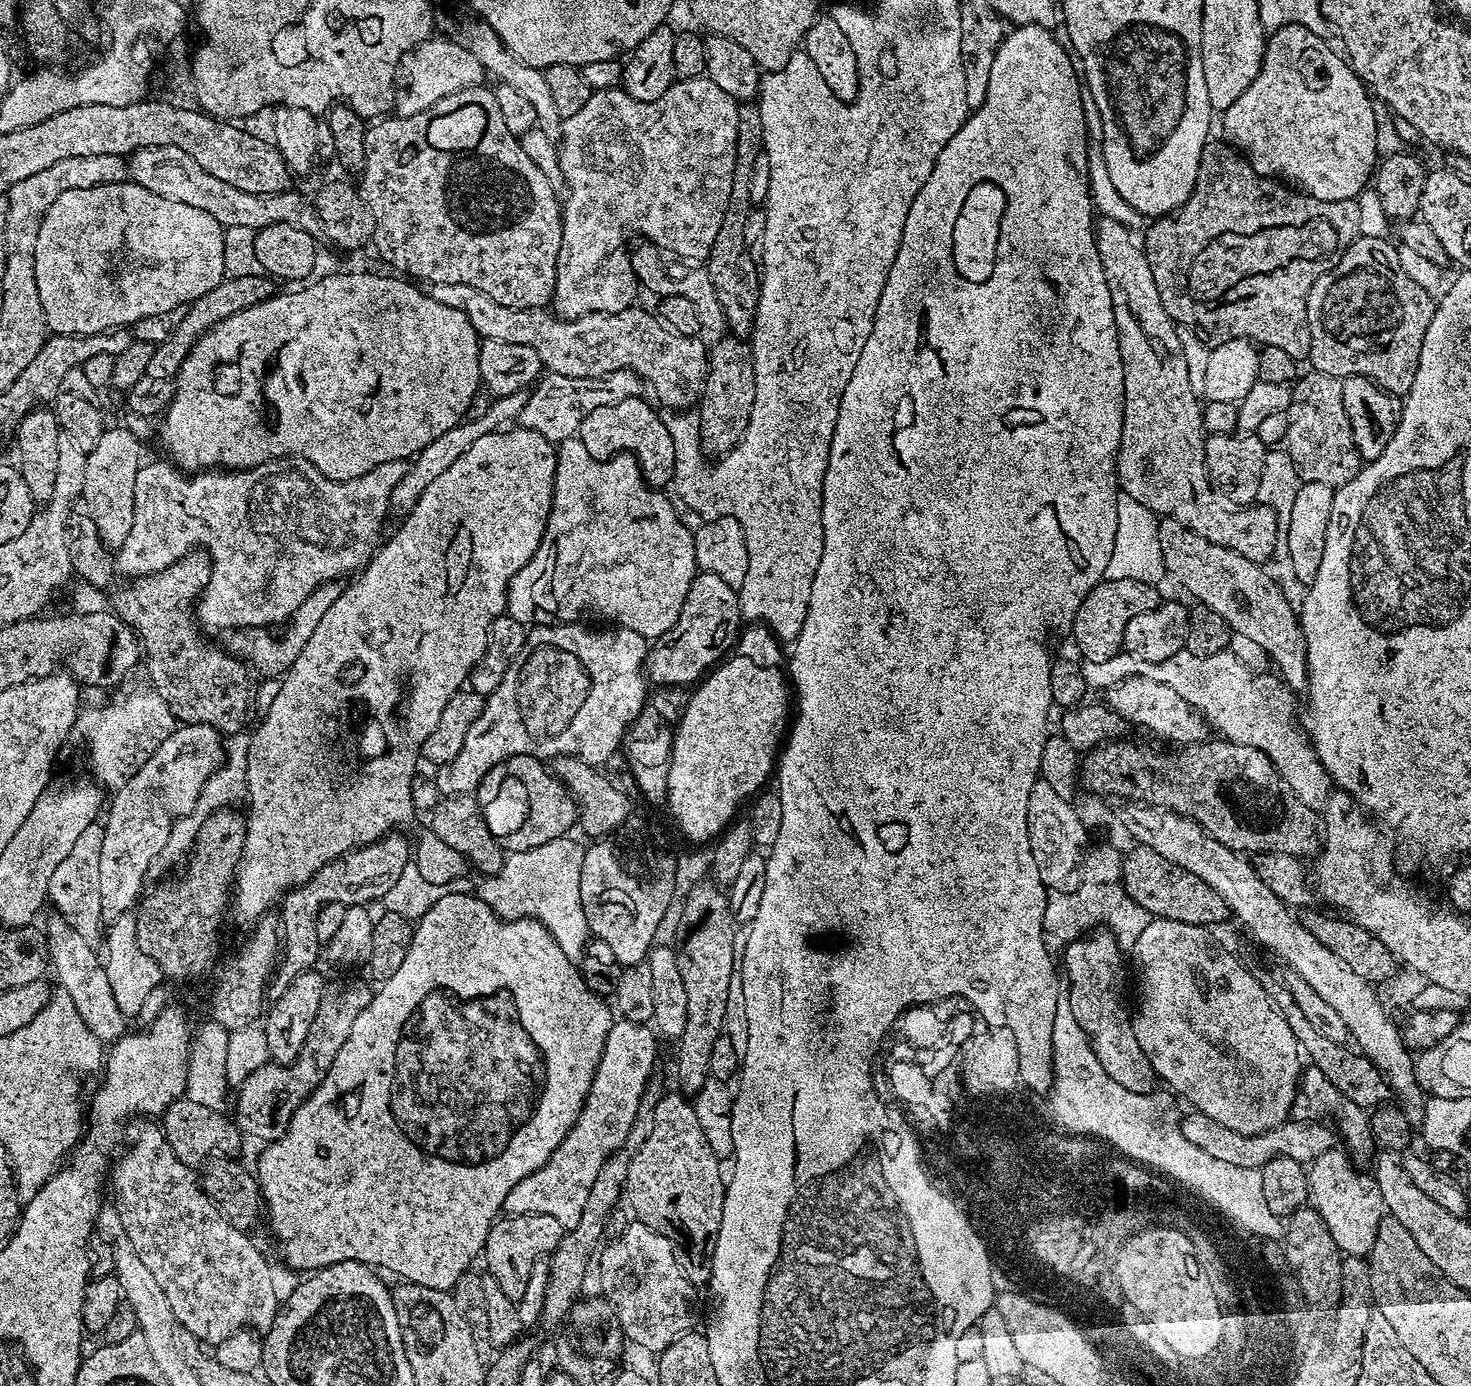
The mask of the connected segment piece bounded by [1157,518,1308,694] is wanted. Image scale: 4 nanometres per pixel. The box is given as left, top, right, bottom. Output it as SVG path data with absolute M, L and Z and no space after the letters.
M1161 519L1157 532L1167 575L1173 576L1203 607L1214 610L1214 614L1222 614L1224 621L1239 639L1241 636L1242 639L1257 644L1276 663L1275 671L1293 693L1303 693L1308 686L1308 663L1298 612L1294 604L1284 597L1283 590L1263 572L1265 569L1248 558L1242 558L1242 554L1226 546L1206 542L1206 538L1194 534L1194 530L1182 526L1176 520Z

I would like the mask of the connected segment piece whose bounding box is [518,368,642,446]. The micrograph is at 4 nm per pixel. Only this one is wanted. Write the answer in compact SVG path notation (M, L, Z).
M630 368L607 372L602 378L566 378L557 372L544 374L529 391L528 401L522 408L518 424L521 428L529 428L542 434L542 438L558 446L566 438L579 433L586 414L598 410L598 406L620 402L622 398L640 396L640 388L642 389L642 381Z

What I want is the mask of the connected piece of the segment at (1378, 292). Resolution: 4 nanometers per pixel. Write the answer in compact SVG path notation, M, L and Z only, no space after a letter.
M1361 234L1344 251L1337 264L1329 272L1322 274L1322 278L1318 278L1318 282L1314 282L1314 286L1308 295L1308 325L1310 326L1308 360L1311 367L1322 374L1330 374L1341 378L1346 376L1370 378L1370 382L1374 382L1382 390L1392 393L1393 396L1403 398L1408 395L1410 386L1414 386L1414 374L1418 374L1418 358L1422 358L1422 342L1426 338L1426 330L1430 330L1430 318L1434 318L1437 301L1426 290L1422 290L1422 286L1418 286L1418 282L1414 282L1414 278L1410 278L1410 274L1406 274L1406 270L1402 270L1400 265L1401 253L1396 253L1397 245L1393 244L1388 240L1383 240L1380 236Z

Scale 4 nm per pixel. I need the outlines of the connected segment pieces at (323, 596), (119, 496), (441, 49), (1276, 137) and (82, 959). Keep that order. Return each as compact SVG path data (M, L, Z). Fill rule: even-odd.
M336 582L320 584L310 594L310 598L306 598L306 602L302 602L302 606L298 606L298 610L294 610L292 617L283 625L281 636L275 636L275 631L263 628L238 628L227 633L228 636L222 640L223 647L227 648L233 656L243 658L257 673L260 672L264 676L276 676L288 671L288 667L298 658L298 654L302 650L302 646L306 646L306 642L310 642L310 634L314 634L314 629L318 627L318 622L322 622L322 614L326 614L326 610L330 610L330 606L334 606L334 602L340 597L342 588Z
M109 427L87 453L82 508L98 526L105 544L119 550L134 526L134 478L142 463L140 440L124 428Z
M429 38L423 40L421 44L417 44L403 61L403 84L396 93L395 115L413 116L422 110L430 110L430 106L434 106L434 102L442 102L442 98L446 98L450 94L485 83L486 73L482 62L478 62L478 58L474 58L474 54L470 54L470 50L466 50L452 38L449 40L436 39Z
M1287 24L1278 29L1277 32L1271 33L1267 37L1264 61L1261 64L1261 69L1258 70L1257 77L1254 78L1254 82L1246 90L1242 91L1242 96L1229 109L1222 112L1222 118L1224 118L1224 133L1222 133L1222 136L1233 148L1246 154L1248 163L1251 164L1253 170L1259 176L1287 182L1289 185L1295 186L1299 191L1306 193L1307 196L1313 196L1326 202L1356 200L1359 197L1359 192L1367 184L1369 187L1370 181L1374 176L1374 169L1378 163L1376 123L1374 122L1374 110L1372 109L1374 100L1364 81L1352 69L1352 65L1348 63L1347 59L1339 51L1336 53L1326 41L1327 39L1324 36L1314 34L1310 29L1304 28L1300 24Z
M57 916L47 926L44 933L48 937L48 956L53 970L56 972L62 990L70 994L71 1001L81 1014L86 1026L103 1044L112 1044L127 1033L128 1018L118 1008L111 989L109 975L106 974L103 959L96 954L84 935L73 923Z

